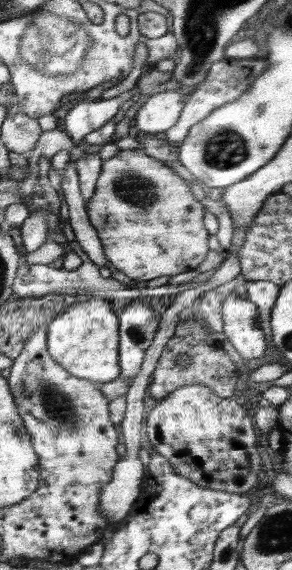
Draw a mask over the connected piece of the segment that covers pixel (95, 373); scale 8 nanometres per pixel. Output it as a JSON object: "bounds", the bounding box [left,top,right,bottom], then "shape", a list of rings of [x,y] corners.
{"bounds":[47,298,120,384],"shape":[[[84,298],[62,311],[47,325],[47,345],[52,359],[68,369],[73,376],[101,384],[119,378],[117,342],[120,342],[120,322],[117,322],[117,314],[105,299]]]}

